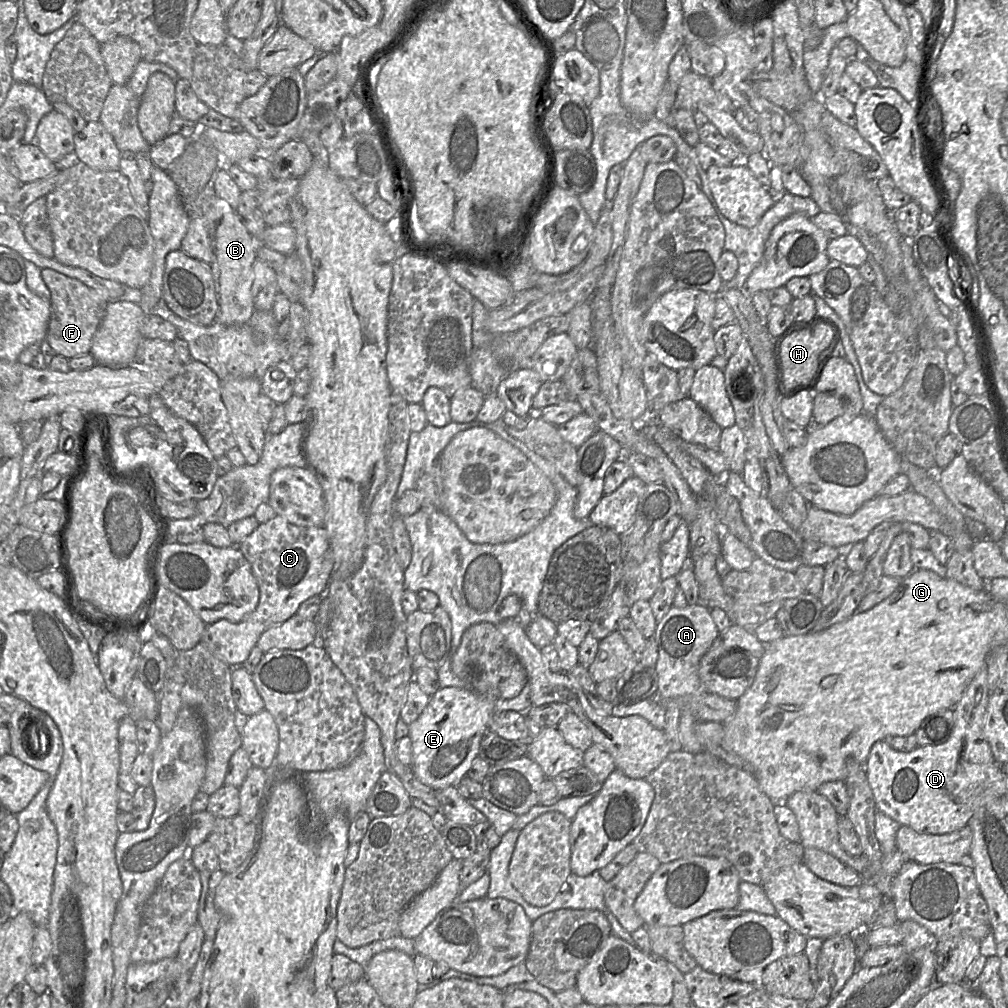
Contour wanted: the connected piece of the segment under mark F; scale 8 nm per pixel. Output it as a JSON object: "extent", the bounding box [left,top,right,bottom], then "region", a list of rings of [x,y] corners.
{"extent":[41,269,109,360],"region":[[[41,269],[41,277],[50,292],[50,319],[45,341],[56,355],[68,360],[90,354],[93,336],[102,322],[109,302],[99,291],[53,269]]]}

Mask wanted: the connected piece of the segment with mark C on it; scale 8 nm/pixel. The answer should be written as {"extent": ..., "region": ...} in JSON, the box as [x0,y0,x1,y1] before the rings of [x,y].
{"extent":[199,515,334,668],"region":[[[280,515],[261,523],[236,546],[251,564],[260,591],[258,605],[240,622],[221,619],[206,625],[199,642],[232,668],[242,666],[266,630],[295,615],[301,603],[308,598],[326,593],[334,571],[324,527],[300,526]]]}

